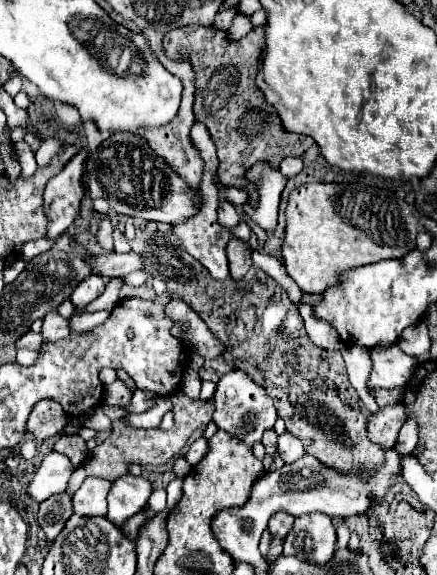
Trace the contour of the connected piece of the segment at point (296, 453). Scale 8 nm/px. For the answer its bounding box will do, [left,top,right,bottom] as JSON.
[278,433,304,463]

